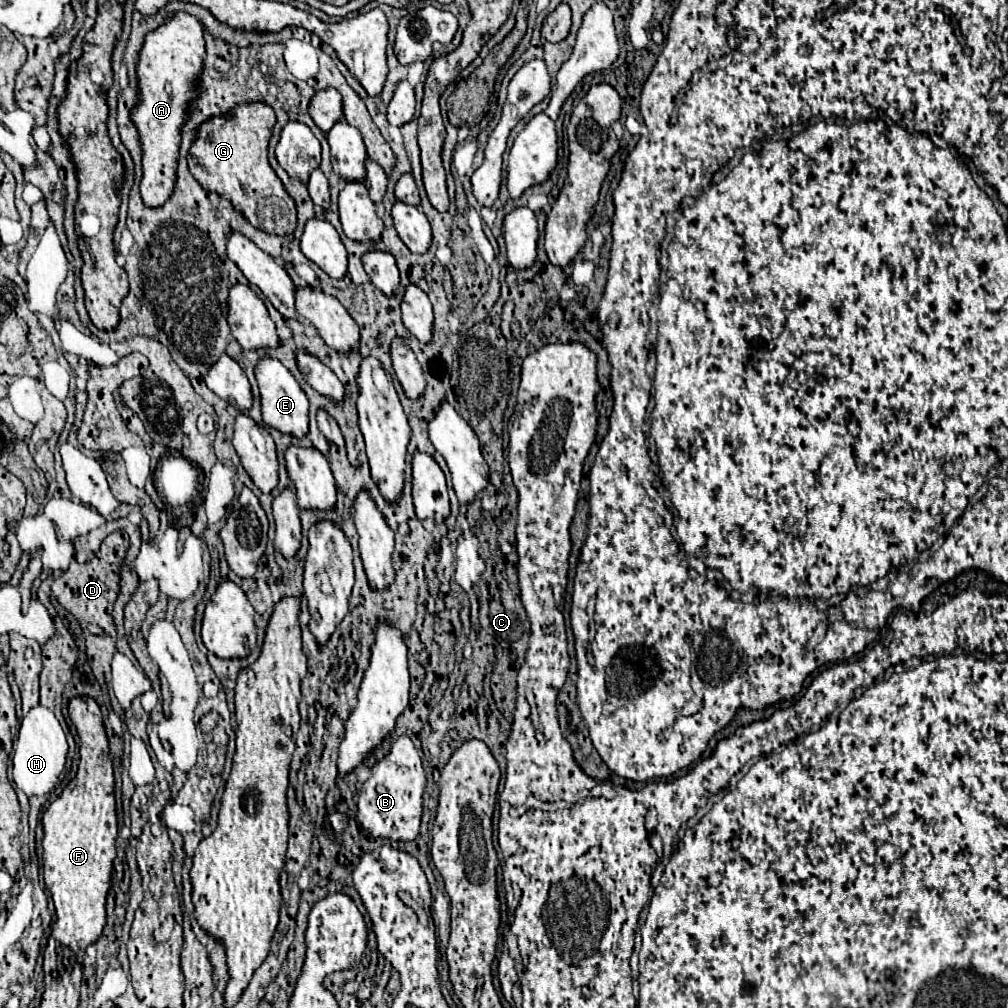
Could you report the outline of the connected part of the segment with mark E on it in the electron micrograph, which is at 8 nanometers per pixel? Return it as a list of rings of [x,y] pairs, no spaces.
[[[263,357],[257,367],[255,367],[255,377],[261,389],[261,411],[263,411],[263,421],[291,437],[305,437],[309,431],[309,401],[305,391],[299,387],[295,377],[277,361],[271,357]]]

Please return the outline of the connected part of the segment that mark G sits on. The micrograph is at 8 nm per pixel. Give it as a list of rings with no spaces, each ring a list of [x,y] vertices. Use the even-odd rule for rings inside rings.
[[[267,103],[239,105],[233,109],[233,115],[213,117],[201,125],[187,163],[189,171],[203,189],[229,199],[255,229],[287,235],[297,227],[297,211],[293,197],[287,193],[281,179],[267,161],[273,125],[275,113]]]

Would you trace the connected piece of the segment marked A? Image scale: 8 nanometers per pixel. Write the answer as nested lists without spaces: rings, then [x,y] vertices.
[[[175,13],[165,25],[145,37],[139,53],[137,77],[141,89],[141,103],[133,107],[131,117],[141,135],[143,145],[143,179],[141,199],[147,207],[163,205],[175,189],[175,173],[181,145],[181,129],[191,115],[191,101],[201,95],[197,81],[203,69],[205,39],[199,19],[189,13]]]

